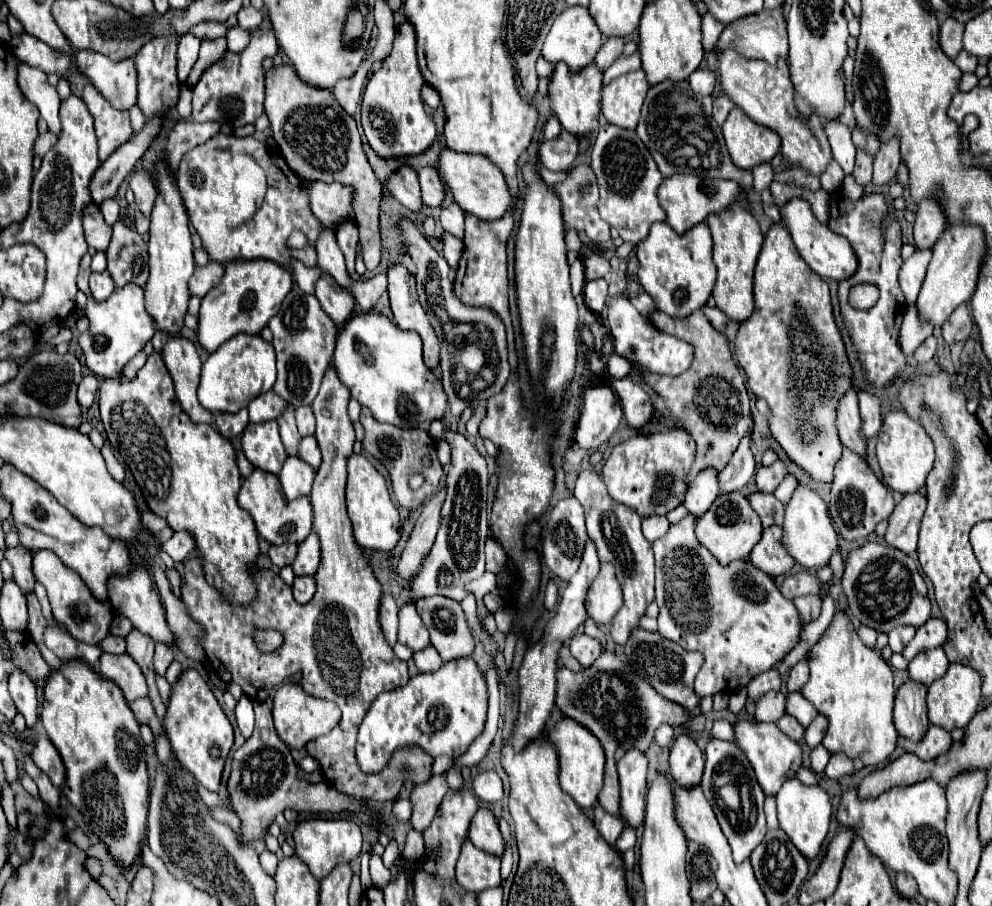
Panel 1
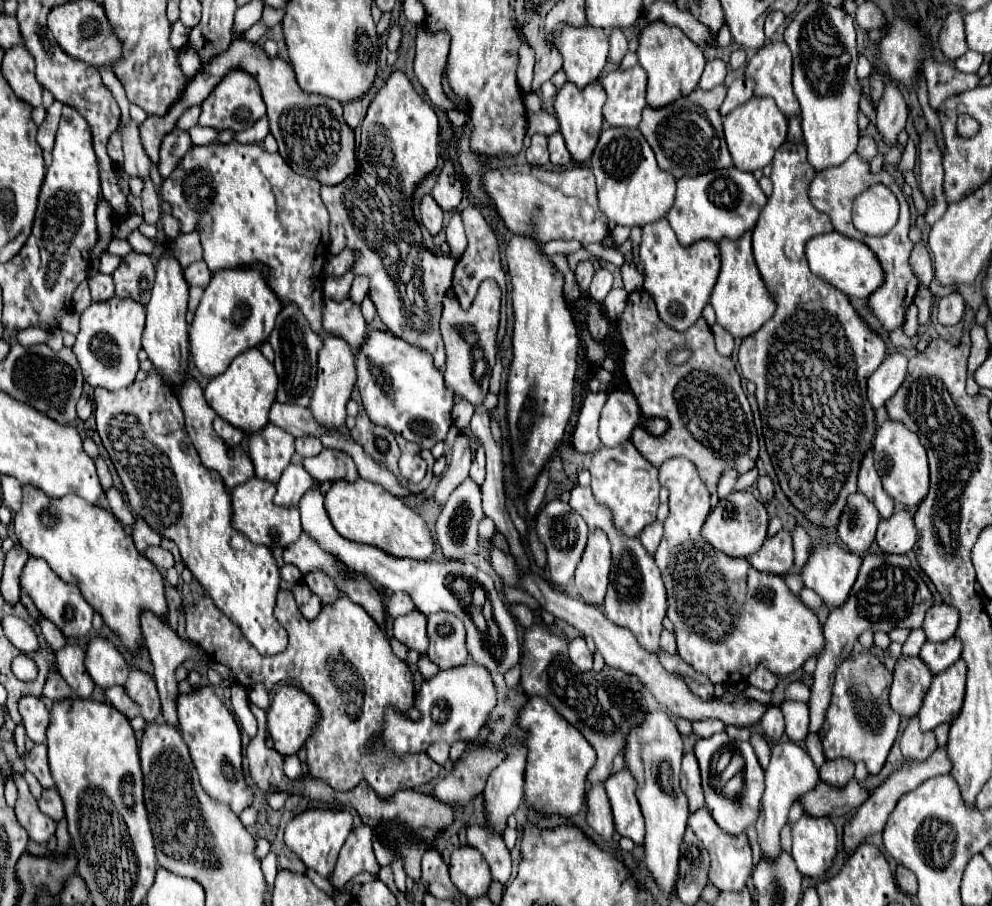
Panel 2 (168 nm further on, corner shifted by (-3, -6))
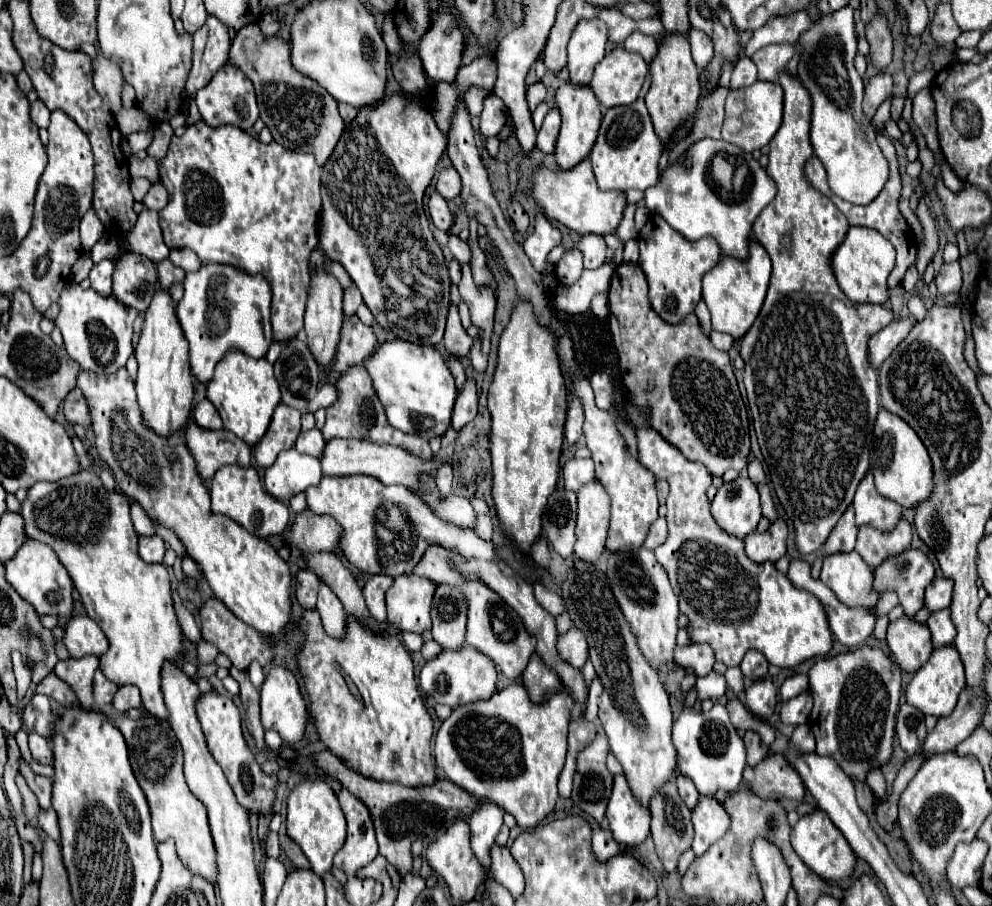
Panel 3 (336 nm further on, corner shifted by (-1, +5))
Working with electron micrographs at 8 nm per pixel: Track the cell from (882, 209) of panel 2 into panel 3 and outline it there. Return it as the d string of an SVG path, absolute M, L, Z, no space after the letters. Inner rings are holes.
M843 7L833 15L823 15L799 39L803 53L799 59L799 79L809 89L813 99L811 113L811 145L823 161L829 177L829 187L841 199L853 205L869 205L883 189L889 167L877 147L877 127L861 109L863 79L855 71L853 57L857 39L853 33L853 9Z

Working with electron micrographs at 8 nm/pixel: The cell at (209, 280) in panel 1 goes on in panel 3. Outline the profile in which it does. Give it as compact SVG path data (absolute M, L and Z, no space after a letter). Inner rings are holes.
M183 247L183 249L171 249L169 259L173 265L185 269L185 271L197 271L201 267L199 257L195 257L195 253L191 253L191 249Z

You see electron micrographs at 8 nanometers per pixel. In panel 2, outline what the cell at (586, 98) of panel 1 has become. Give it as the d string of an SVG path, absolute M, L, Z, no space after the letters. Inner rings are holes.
M567 82L555 96L555 112L559 120L559 132L565 138L565 144L577 162L585 162L599 140L601 124L603 124L603 106L605 106L605 88L601 88L601 82L589 84L589 88L577 88L573 82Z

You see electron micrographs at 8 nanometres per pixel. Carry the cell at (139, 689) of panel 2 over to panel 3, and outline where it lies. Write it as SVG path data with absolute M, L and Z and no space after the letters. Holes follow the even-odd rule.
M123 685L117 689L115 697L113 697L113 707L115 711L129 711L129 709L137 709L141 707L141 697L139 697L139 689L137 687L131 687L131 685Z

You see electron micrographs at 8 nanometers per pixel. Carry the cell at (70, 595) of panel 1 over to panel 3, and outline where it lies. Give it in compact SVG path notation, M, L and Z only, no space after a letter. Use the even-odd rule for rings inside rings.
M27 539L19 551L5 563L5 575L7 581L13 585L13 589L33 605L37 615L57 615L57 617L71 617L73 613L73 583L67 573L67 569L57 559L55 551L49 545L43 545L39 541Z

